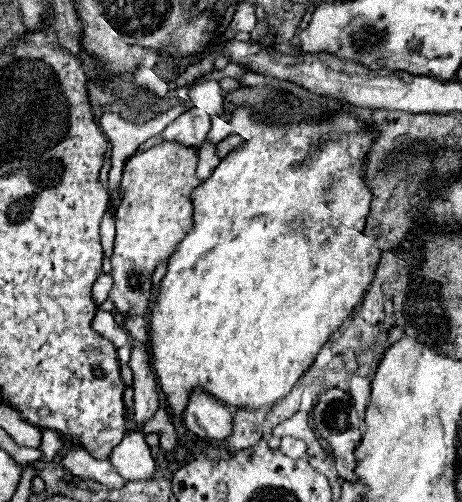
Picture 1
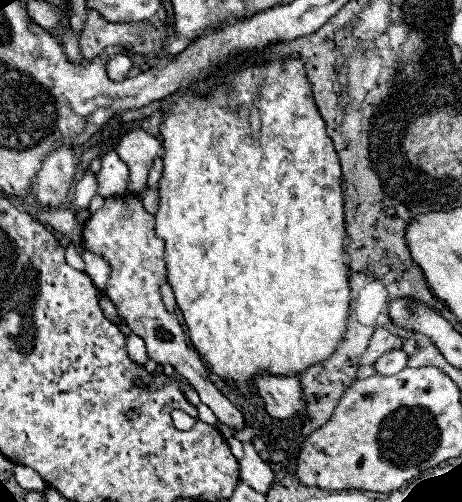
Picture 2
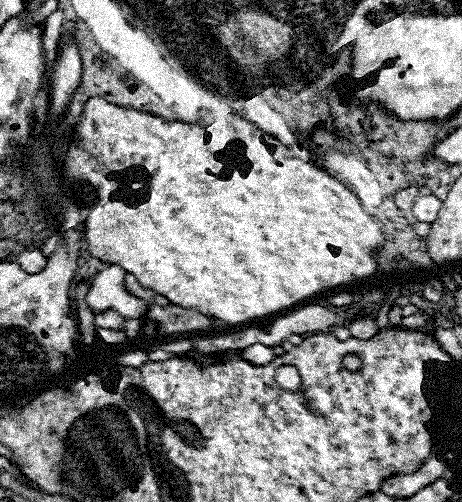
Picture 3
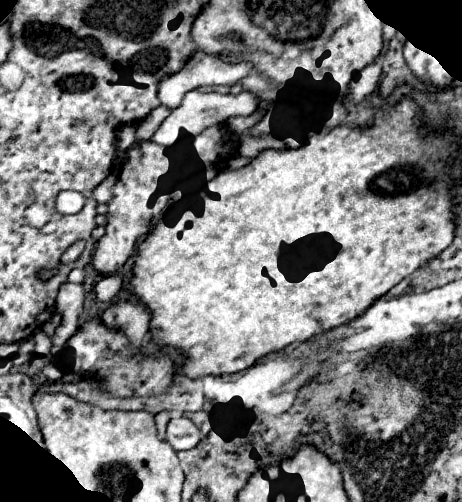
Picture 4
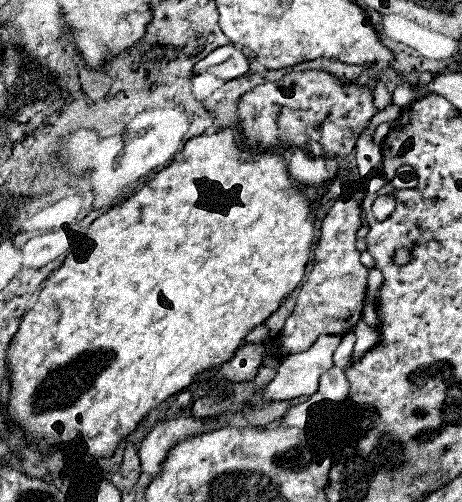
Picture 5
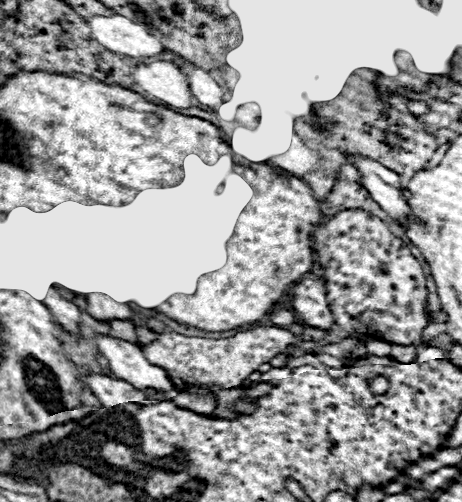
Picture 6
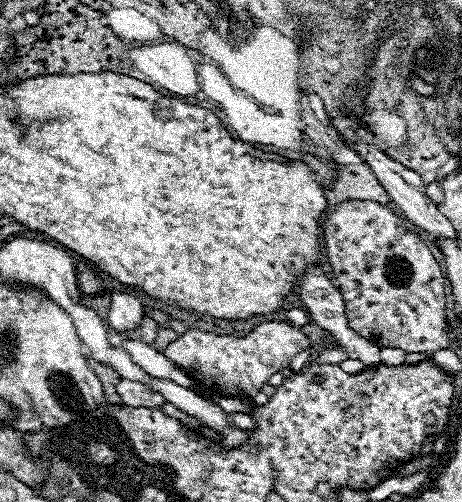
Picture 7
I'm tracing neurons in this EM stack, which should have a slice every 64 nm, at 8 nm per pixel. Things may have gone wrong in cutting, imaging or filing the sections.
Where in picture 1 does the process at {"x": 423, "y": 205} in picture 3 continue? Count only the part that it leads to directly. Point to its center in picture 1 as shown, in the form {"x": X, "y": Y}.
{"x": 294, "y": 447}

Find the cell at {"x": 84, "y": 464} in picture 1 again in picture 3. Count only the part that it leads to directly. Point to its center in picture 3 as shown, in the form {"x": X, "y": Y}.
{"x": 449, "y": 341}

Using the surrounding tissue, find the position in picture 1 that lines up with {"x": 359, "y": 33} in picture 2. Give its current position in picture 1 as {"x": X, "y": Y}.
{"x": 451, "y": 142}

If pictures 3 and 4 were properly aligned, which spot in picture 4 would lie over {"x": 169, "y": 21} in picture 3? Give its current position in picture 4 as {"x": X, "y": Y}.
{"x": 452, "y": 351}

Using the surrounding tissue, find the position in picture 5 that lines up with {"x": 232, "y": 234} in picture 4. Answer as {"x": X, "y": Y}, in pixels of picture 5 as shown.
{"x": 235, "y": 267}

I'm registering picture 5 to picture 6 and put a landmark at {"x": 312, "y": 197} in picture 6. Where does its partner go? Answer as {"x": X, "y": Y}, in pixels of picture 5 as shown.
{"x": 202, "y": 141}

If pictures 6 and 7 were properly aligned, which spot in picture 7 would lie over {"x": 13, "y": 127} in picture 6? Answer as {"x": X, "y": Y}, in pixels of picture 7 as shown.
{"x": 39, "y": 120}

